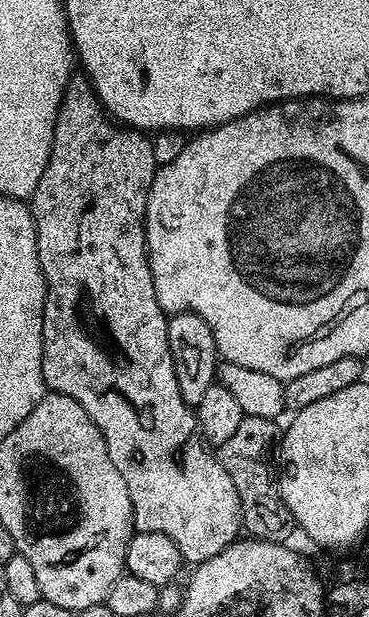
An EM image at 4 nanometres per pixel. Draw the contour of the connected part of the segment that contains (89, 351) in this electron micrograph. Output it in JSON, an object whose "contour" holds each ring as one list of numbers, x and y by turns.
{"contour":[[74,76,69,79,69,86,65,90,57,113,51,156,47,160,47,168,43,168,43,176,39,176,39,184,31,199,31,209,37,229,39,264,41,274,45,277,45,319,43,320,41,367,46,387,52,393,71,396,75,404,83,404,83,412,87,412,95,428,99,428,107,444,111,464,119,468,124,482,127,483,127,492,131,492,134,531,163,532,163,536,171,536,171,540,175,540,175,548,179,548,182,559,186,563,196,564,203,560,211,560,211,556,219,556,223,548,238,541,243,530,243,523,239,492,235,492,235,484,231,476,227,476,227,468,223,468,220,457,201,437,201,432,197,428,197,415,194,407,187,405,179,392,179,380,175,380,175,364,169,355,169,341,167,340,169,318,165,309,159,304,159,300,155,300,155,284,151,280,151,268,145,247,145,209,149,199,151,180,157,175,158,168,152,152,152,144,153,138,148,133,132,128,122,128,110,115,106,114,88,78]]}

